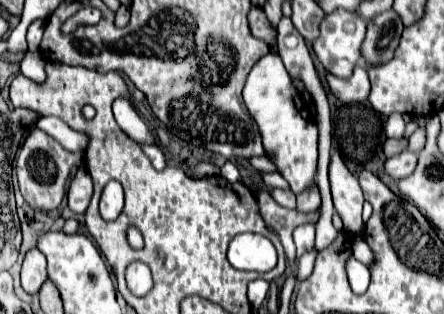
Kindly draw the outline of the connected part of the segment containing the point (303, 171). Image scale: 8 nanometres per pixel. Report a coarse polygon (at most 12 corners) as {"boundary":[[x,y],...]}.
{"boundary":[[282,58],[256,62],[244,104],[292,192],[312,186],[316,120]]}

